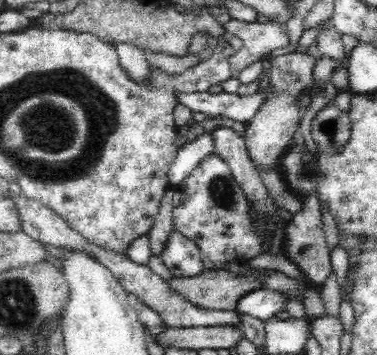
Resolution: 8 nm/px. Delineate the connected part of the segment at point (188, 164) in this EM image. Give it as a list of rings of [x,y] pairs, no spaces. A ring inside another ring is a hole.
[[[217,124],[216,128],[214,130],[208,132],[205,131],[201,134],[199,138],[196,138],[194,141],[186,142],[182,147],[179,148],[177,151],[177,156],[174,158],[174,161],[169,166],[169,184],[170,186],[180,184],[187,176],[190,176],[190,173],[204,160],[204,158],[207,158],[209,155],[214,153],[214,138],[213,138],[213,132],[216,131],[217,128],[222,128],[221,125]]]

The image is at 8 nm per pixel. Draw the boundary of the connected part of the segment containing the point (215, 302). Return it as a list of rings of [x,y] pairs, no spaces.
[[[207,269],[196,276],[172,276],[164,281],[172,293],[208,310],[234,310],[244,294],[260,289],[256,277],[240,277],[226,269]]]

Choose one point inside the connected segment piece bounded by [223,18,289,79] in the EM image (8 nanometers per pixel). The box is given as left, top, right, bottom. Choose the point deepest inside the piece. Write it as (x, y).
(259, 39)

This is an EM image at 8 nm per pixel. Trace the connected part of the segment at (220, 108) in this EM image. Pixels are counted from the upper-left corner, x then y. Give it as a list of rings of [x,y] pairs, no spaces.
[[[192,92],[176,94],[177,104],[184,105],[192,113],[200,112],[214,119],[221,117],[239,123],[247,124],[270,97],[267,94],[252,94],[240,97],[237,94],[208,94],[208,92]]]

